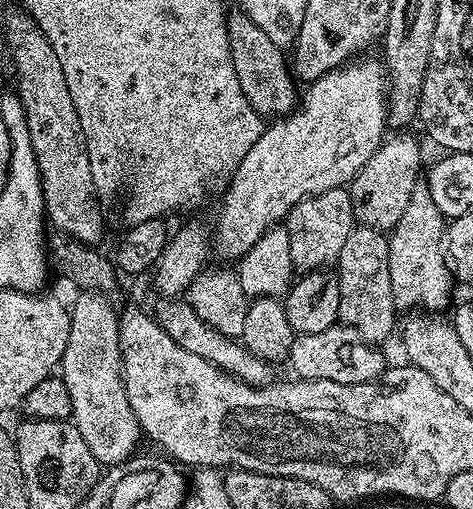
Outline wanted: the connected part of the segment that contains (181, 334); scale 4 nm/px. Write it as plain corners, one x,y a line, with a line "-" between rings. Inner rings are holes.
162,300
159,303
159,306
152,310
153,317
158,325
164,328
164,332
168,332
168,336
172,336
172,340
176,340
176,344
180,344
180,348
188,348
188,352
213,362
227,374
233,374
241,382
247,382
250,386
270,385
272,381
271,363
260,360
260,356
248,352
248,348
243,346
241,341
225,338
223,334
216,332
208,324
204,324
204,320
200,320
200,316
196,316
189,301

